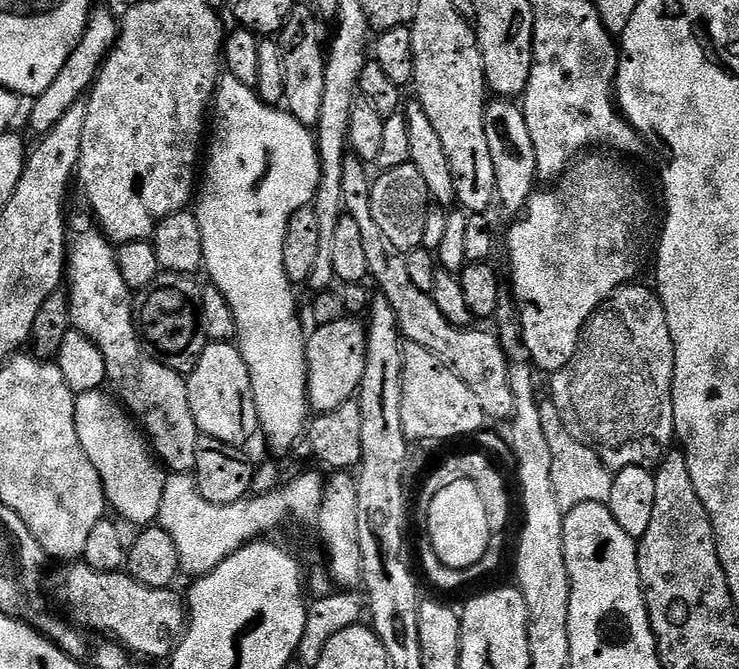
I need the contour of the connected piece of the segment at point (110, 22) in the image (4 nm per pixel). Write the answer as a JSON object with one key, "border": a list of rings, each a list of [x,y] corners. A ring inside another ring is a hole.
{"border":[[[93,7],[88,14],[88,25],[78,46],[70,54],[70,58],[66,58],[66,66],[58,70],[58,78],[54,78],[51,86],[41,96],[35,97],[33,104],[36,105],[32,108],[32,128],[36,134],[49,132],[60,121],[62,114],[70,110],[72,104],[81,103],[82,97],[96,83],[96,78],[100,75],[101,67],[108,53],[112,51],[117,35],[118,16],[115,16],[108,8]]]}

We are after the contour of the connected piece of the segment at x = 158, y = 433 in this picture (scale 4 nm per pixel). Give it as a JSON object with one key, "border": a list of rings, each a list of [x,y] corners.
{"border":[[[96,230],[82,233],[77,240],[75,237],[66,252],[66,280],[72,283],[68,301],[73,329],[86,334],[102,350],[107,383],[116,387],[119,403],[146,433],[156,459],[169,473],[191,473],[196,467],[196,447],[202,433],[190,410],[188,381],[148,355],[140,343],[132,320],[134,293],[122,282],[112,241]]]}

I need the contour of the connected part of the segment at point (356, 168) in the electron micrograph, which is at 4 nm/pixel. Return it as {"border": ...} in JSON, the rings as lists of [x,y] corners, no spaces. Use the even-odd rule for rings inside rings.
{"border":[[[349,154],[344,159],[344,169],[342,170],[342,198],[344,199],[343,211],[350,218],[354,218],[354,223],[358,225],[359,232],[362,233],[362,243],[366,249],[366,266],[368,267],[368,275],[371,283],[376,283],[379,295],[386,298],[386,302],[390,302],[390,306],[394,310],[394,318],[398,318],[398,326],[400,327],[400,335],[407,343],[417,344],[426,350],[430,350],[430,354],[434,354],[440,361],[448,365],[454,374],[458,374],[458,378],[462,378],[462,382],[466,382],[466,386],[470,386],[470,390],[474,390],[474,398],[478,398],[478,406],[482,406],[485,417],[489,421],[504,420],[507,421],[512,413],[516,410],[514,402],[514,394],[510,390],[510,370],[508,369],[508,354],[504,350],[501,337],[496,337],[492,332],[483,332],[477,326],[469,326],[467,328],[459,328],[454,326],[444,317],[442,310],[438,310],[438,306],[434,306],[431,295],[422,290],[418,290],[418,286],[414,286],[414,281],[410,279],[410,274],[406,267],[406,255],[398,250],[398,246],[393,246],[387,238],[386,234],[382,234],[382,230],[378,230],[378,222],[374,222],[374,214],[370,211],[370,194],[372,193],[373,177],[368,176],[369,169],[363,160],[358,159],[356,155]]]}

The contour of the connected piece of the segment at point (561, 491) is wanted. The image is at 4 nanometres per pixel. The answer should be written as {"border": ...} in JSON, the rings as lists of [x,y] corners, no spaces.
{"border":[[[550,398],[539,401],[542,414],[542,434],[546,434],[546,443],[550,445],[550,458],[552,459],[552,481],[554,492],[561,508],[567,510],[574,506],[582,506],[586,502],[607,504],[610,490],[614,490],[614,472],[604,465],[593,445],[574,435],[569,428],[564,413]]]}

